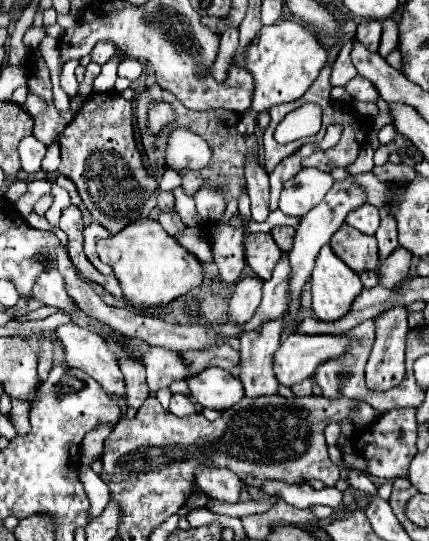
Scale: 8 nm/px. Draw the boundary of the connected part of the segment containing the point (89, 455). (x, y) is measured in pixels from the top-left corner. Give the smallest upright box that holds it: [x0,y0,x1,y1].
[80,425,112,465]

